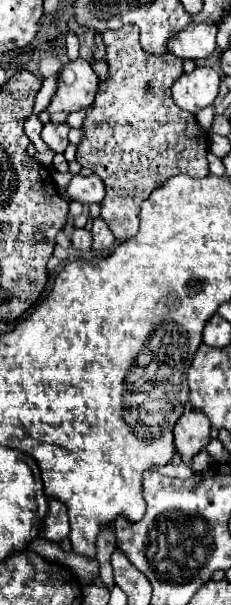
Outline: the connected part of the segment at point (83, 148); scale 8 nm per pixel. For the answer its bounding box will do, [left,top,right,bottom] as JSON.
[76,26,210,242]

